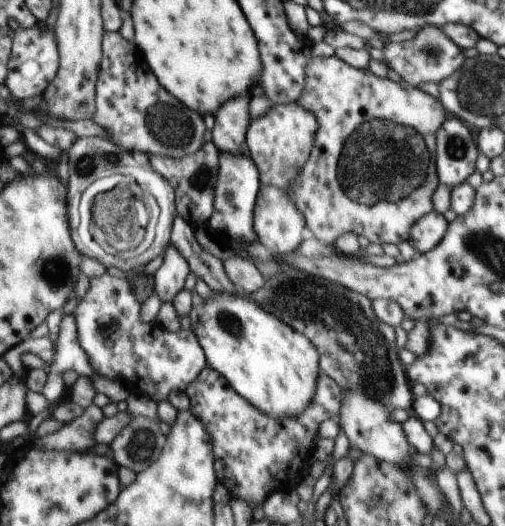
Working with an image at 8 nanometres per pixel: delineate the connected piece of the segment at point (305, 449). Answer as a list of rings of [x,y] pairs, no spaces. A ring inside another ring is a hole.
[[[208,365],[199,373],[199,377],[188,387],[186,394],[190,398],[190,411],[205,425],[210,434],[213,454],[214,469],[217,479],[224,479],[224,483],[244,495],[244,501],[255,509],[272,492],[278,491],[283,482],[300,481],[309,475],[310,469],[316,461],[313,453],[313,441],[318,437],[318,427],[322,421],[336,417],[341,410],[343,389],[326,374],[320,374],[317,381],[317,390],[310,407],[297,418],[277,420],[260,413],[251,403],[238,395],[224,376],[210,368]]]

